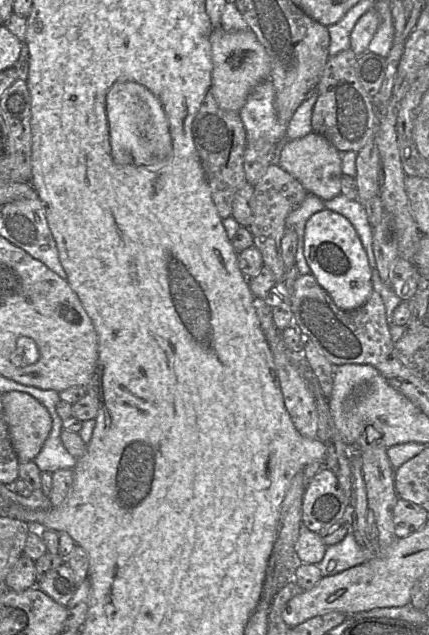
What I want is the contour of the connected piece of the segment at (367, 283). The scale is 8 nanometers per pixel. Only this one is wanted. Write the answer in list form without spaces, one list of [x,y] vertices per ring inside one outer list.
[[[328,209],[309,218],[304,233],[304,257],[311,274],[341,310],[354,310],[366,303],[373,292],[372,268],[353,225]]]

